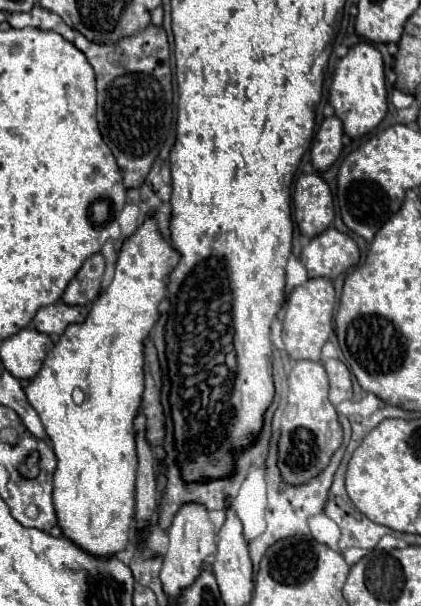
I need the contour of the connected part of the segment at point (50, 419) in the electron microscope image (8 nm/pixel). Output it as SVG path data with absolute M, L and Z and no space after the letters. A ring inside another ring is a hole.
M146 216L146 220L142 222L142 226L136 228L136 232L132 236L128 236L122 242L122 250L118 254L116 260L116 274L114 280L110 282L110 286L94 300L90 314L86 316L86 320L82 324L70 324L64 334L60 336L60 340L54 344L54 348L46 354L44 364L40 368L40 372L36 374L34 380L30 380L30 384L24 388L24 394L28 398L28 402L32 404L32 408L38 412L48 438L52 440L52 448L56 452L58 458L58 466L56 466L56 474L54 474L54 508L58 514L58 526L62 528L64 536L68 540L74 540L74 544L78 544L80 548L86 548L86 552L94 552L94 556L112 556L120 550L126 548L128 544L128 536L130 536L130 524L134 518L134 504L136 504L136 434L134 434L134 418L140 412L140 404L142 404L142 392L144 392L144 340L148 338L150 330L154 328L154 324L160 318L158 312L158 304L166 298L166 276L174 270L174 266L178 264L180 254L178 250L172 248L170 242L166 242L156 226L154 216ZM80 388L84 392L84 402L80 406L74 404L72 400L72 390Z

